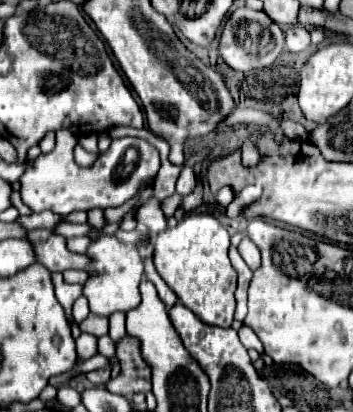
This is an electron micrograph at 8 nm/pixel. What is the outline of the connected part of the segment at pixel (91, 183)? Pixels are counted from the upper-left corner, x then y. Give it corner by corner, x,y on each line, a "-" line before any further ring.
59,130
54,151
34,159
32,167
20,177
22,201
34,213
52,211
60,217
68,217
72,211
120,207
158,175
160,155
146,139
140,137
114,139
110,149
98,155
94,167
78,167
72,155
72,147
76,145
78,136
69,131

